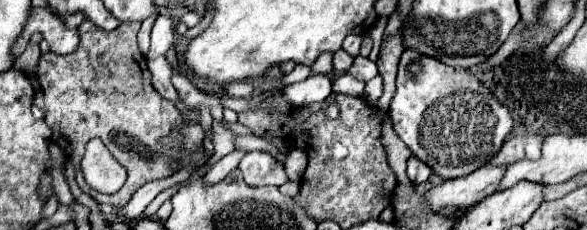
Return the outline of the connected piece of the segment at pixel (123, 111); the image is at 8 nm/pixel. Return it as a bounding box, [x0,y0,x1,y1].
[36,20,204,206]

